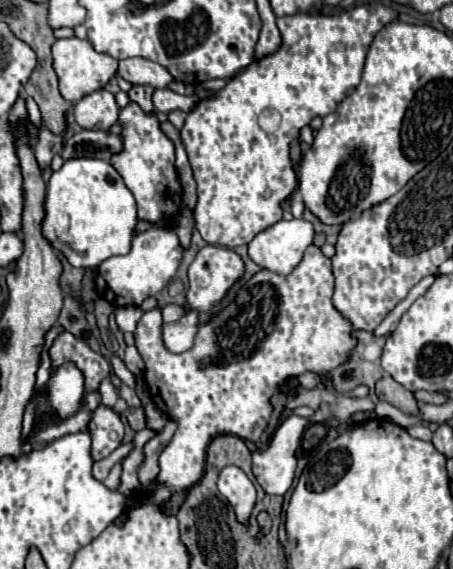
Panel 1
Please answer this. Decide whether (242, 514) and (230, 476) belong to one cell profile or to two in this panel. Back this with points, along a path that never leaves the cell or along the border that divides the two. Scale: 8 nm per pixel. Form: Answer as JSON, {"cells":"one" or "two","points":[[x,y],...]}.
{"cells":"one","points":[[242,508]]}

